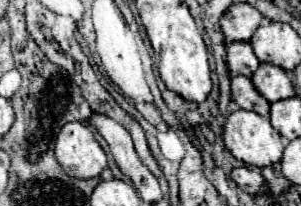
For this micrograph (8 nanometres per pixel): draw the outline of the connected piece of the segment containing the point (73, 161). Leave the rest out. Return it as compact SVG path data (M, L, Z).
M66 123L56 137L56 159L62 165L64 173L76 179L98 177L108 161L106 153L94 139L92 131L80 123Z

